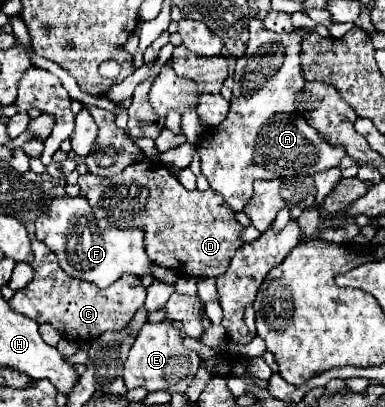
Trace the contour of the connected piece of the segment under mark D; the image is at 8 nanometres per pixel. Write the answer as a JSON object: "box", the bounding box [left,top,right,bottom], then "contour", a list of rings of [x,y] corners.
{"box":[78,157,242,277],"contour":[[[146,157],[110,179],[86,173],[78,179],[78,185],[98,219],[106,219],[118,229],[144,229],[148,257],[160,267],[180,271],[180,275],[220,277],[226,273],[234,251],[242,245],[242,225],[234,219],[234,211],[228,209],[224,197],[212,193],[212,189],[184,189],[158,159]]]}

